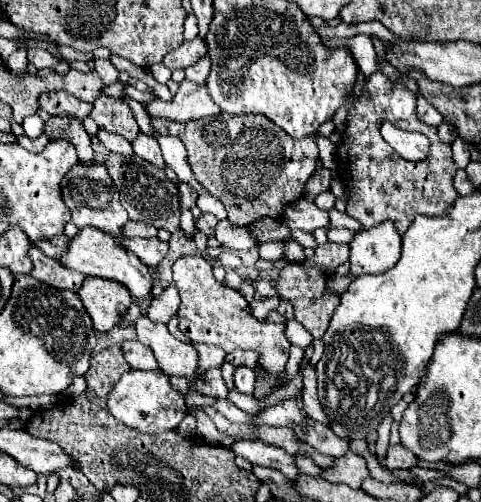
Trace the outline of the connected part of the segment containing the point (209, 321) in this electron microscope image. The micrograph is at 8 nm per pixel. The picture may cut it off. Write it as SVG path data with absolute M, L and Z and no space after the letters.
M183 256L173 264L173 282L179 288L181 306L179 306L179 330L197 344L219 346L225 352L243 348L259 354L257 364L275 376L283 378L287 358L289 358L289 340L285 336L285 326L257 320L249 308L249 302L233 288L219 284L213 276L213 266L201 256Z

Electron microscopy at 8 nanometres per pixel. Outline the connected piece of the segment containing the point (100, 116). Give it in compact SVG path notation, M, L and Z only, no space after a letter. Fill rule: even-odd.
M99 96L93 104L91 118L99 124L99 128L113 132L113 134L119 134L127 140L133 140L139 132L129 104L119 98Z

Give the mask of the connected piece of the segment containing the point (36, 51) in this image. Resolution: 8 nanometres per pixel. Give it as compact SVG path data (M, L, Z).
M29 48L27 50L27 58L33 66L37 66L39 70L43 68L53 68L55 64L59 64L61 60L57 56L53 56L49 50L43 50L43 48Z

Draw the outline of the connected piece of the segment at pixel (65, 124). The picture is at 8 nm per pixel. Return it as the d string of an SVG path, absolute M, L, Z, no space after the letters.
M67 114L51 116L49 122L45 122L45 134L49 138L65 138L65 140L69 140L77 148L79 162L83 162L83 164L93 162L93 148L91 148L89 134L85 132L83 124L77 118L67 116Z

